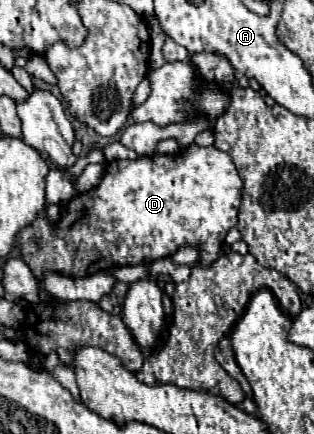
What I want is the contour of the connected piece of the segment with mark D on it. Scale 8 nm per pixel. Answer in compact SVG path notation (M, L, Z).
M190 144L176 154L152 154L136 160L116 160L104 170L102 182L76 198L72 198L56 226L48 224L46 214L40 214L34 224L18 234L22 260L32 268L34 276L42 280L46 270L60 272L64 276L84 276L94 270L106 270L116 266L136 266L158 258L168 258L182 246L194 246L198 250L198 262L194 266L210 266L218 258L224 236L238 224L238 210L242 204L242 180L230 158L230 154L216 146Z

